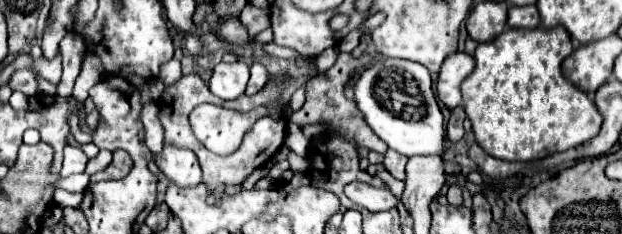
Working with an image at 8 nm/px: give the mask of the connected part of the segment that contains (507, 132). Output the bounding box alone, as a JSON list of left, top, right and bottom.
[461,25,603,161]

